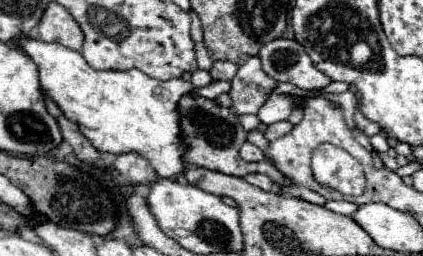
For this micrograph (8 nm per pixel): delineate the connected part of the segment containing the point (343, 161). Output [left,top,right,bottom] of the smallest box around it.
[311,144,365,196]

